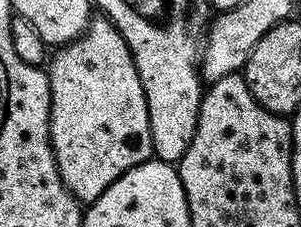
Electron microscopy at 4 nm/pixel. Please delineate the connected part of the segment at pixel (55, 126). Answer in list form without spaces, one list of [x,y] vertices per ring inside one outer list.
[[[94,16],[73,42],[53,51],[48,73],[50,143],[58,171],[79,202],[95,202],[124,172],[151,161],[154,153],[148,104],[134,58],[109,18]]]

